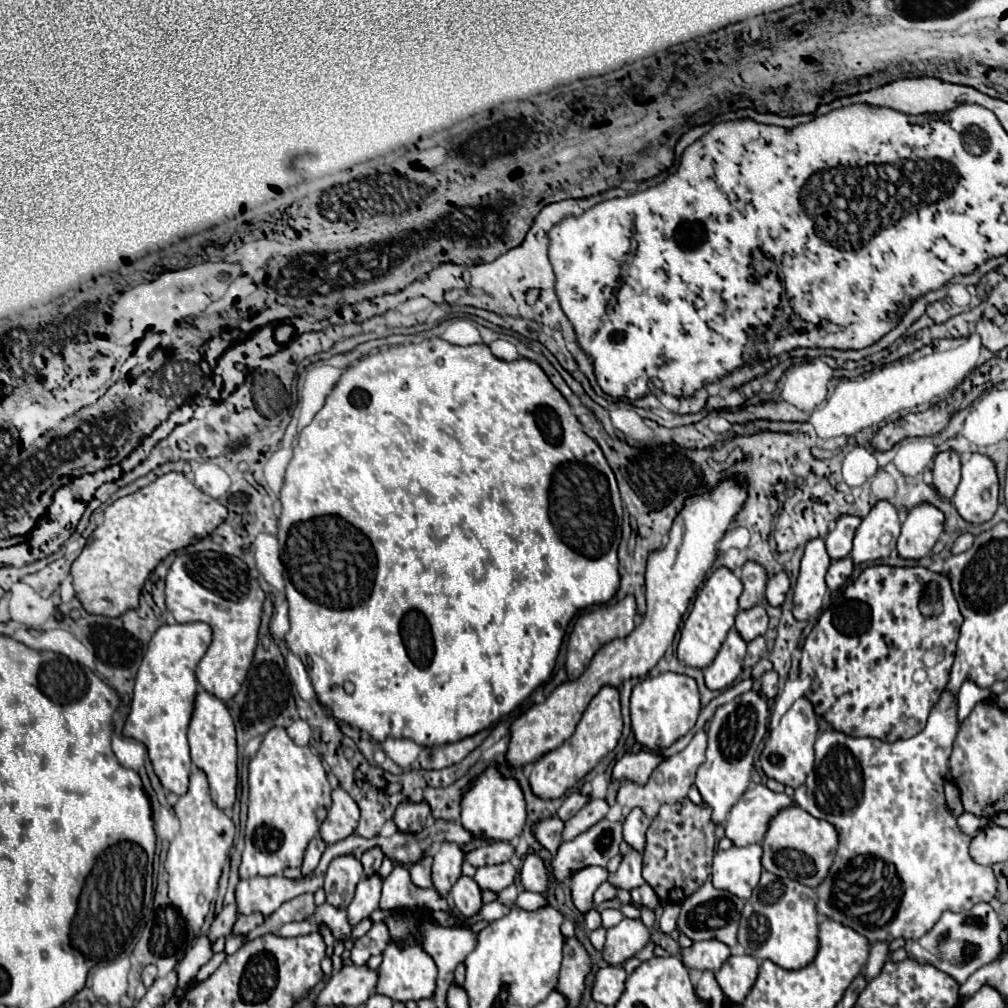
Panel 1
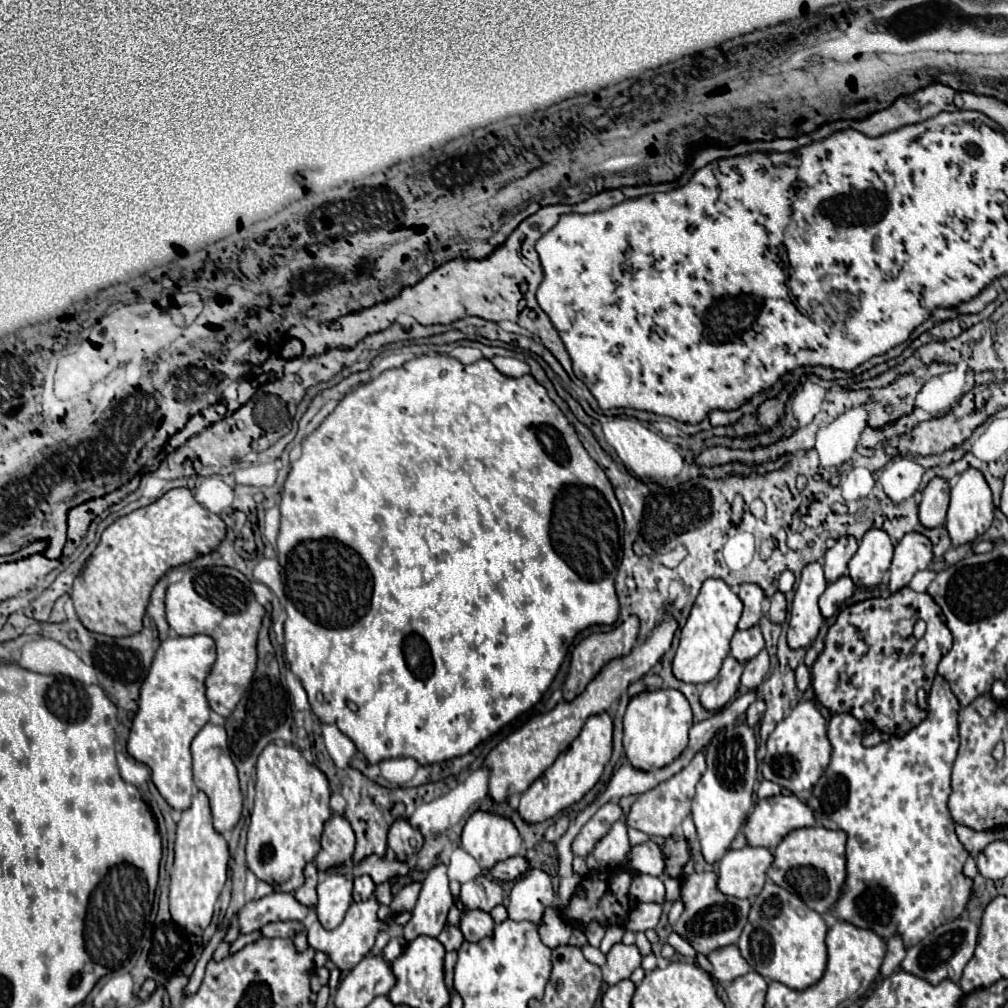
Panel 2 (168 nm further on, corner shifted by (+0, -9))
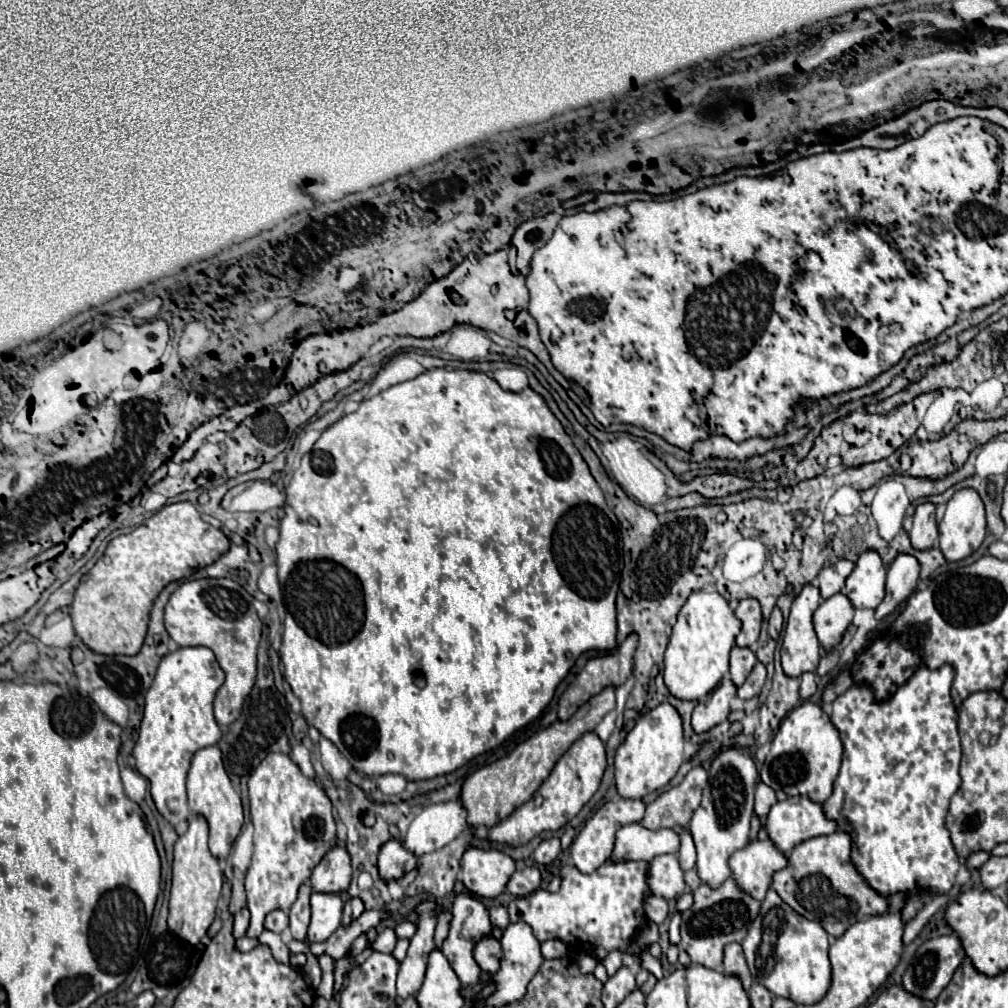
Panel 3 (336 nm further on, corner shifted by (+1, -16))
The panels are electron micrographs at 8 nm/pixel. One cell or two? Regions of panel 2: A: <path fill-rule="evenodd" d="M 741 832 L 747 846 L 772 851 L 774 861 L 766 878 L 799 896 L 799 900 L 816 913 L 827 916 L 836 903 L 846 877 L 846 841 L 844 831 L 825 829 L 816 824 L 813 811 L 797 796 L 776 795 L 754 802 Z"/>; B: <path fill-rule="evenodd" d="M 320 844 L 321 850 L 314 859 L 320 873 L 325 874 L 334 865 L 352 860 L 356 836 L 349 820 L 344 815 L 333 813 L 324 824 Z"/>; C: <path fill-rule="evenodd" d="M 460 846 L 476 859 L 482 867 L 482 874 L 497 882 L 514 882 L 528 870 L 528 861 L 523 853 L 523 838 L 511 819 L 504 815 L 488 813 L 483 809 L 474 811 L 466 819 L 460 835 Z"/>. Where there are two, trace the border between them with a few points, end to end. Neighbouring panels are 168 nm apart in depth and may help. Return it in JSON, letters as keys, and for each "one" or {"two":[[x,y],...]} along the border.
{"A":{"two":[[816,824],[793,828],[774,847],[772,852]]},"B":"one","C":{"two":[[522,854],[509,856],[482,869]]}}

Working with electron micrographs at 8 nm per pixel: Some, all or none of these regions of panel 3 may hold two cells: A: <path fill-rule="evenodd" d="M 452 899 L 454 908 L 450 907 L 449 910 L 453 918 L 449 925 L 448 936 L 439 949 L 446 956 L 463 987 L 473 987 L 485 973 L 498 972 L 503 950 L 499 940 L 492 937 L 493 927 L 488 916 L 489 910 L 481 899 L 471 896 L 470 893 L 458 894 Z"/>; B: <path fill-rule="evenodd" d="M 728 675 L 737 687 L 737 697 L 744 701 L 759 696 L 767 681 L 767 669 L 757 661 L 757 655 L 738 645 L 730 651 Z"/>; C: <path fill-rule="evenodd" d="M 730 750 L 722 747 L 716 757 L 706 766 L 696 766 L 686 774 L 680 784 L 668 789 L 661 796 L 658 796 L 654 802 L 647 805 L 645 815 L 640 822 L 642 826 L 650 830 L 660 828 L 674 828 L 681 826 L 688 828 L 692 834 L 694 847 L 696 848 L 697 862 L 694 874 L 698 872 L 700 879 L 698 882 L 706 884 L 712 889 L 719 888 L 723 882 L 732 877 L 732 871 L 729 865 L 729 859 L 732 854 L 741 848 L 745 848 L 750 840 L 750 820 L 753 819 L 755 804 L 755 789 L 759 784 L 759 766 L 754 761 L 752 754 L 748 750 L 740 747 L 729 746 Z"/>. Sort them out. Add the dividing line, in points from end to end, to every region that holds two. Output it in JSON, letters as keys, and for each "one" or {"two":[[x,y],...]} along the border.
{"A":{"two":[[491,935],[484,936],[472,950],[473,960],[483,974]]},"B":{"two":[[756,660],[743,682],[737,687]]},"C":{"two":[[707,767],[708,777],[701,791],[700,803],[691,815],[688,827]]}}

